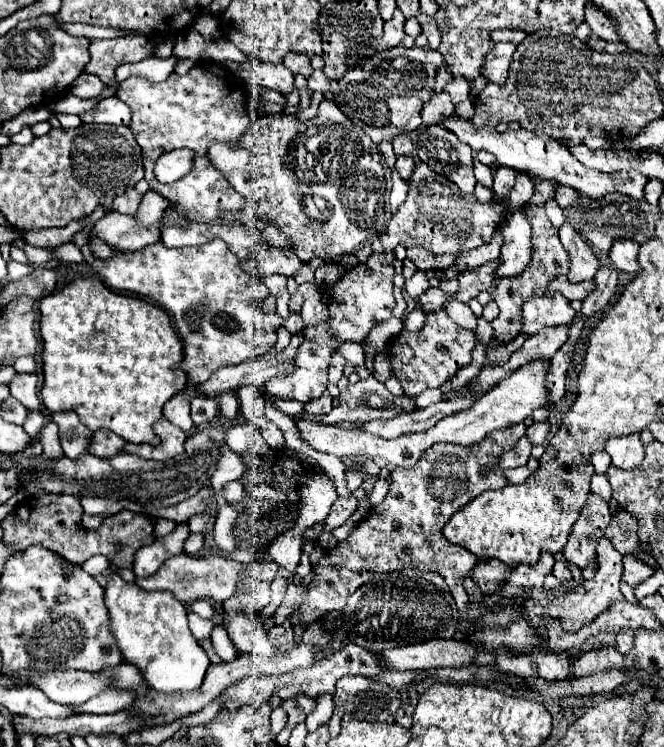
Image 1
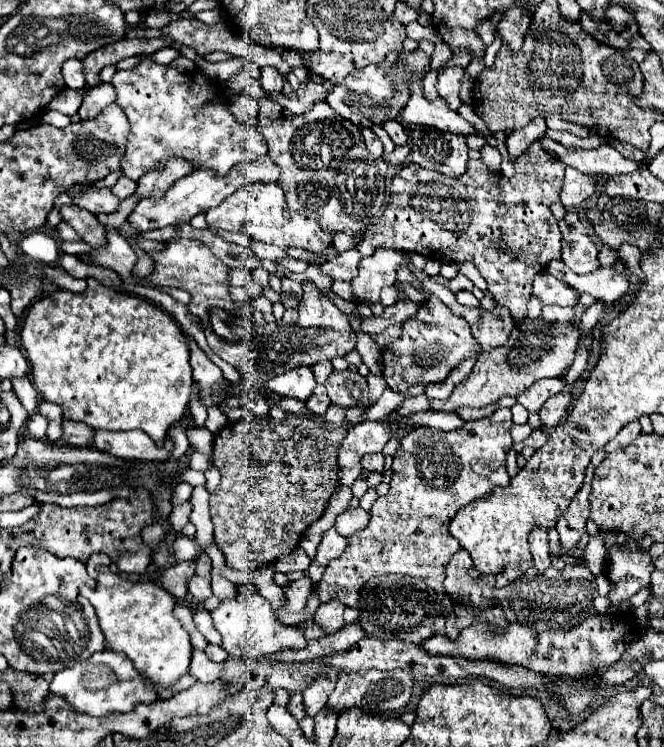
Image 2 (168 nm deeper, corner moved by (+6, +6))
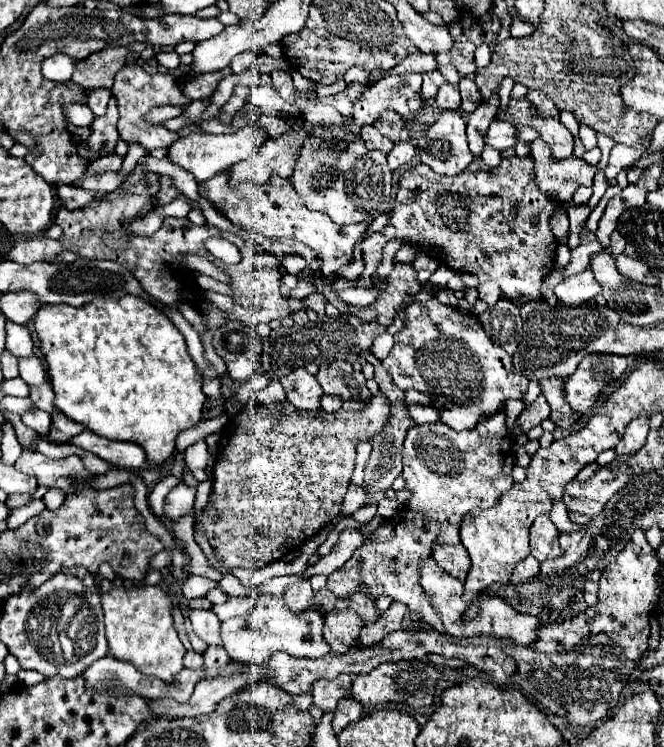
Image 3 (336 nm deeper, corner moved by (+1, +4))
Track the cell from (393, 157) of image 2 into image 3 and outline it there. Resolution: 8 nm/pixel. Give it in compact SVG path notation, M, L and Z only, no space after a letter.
M394 142L394 148L390 150L390 154L387 155L388 166L390 170L396 170L400 166L406 166L412 162L416 150L410 142Z

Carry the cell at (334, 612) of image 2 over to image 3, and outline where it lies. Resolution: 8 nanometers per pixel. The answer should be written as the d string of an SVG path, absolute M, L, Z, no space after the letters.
M354 594L352 596L350 608L356 610L356 612L360 612L360 616L362 616L364 622L376 622L382 616L382 612L376 610L376 604L370 598L362 596L362 594Z

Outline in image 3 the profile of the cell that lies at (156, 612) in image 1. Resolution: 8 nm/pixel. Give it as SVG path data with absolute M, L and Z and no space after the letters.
M102 580L100 604L106 622L108 654L116 660L130 662L146 676L156 676L172 684L174 676L184 668L182 658L186 654L186 648L182 646L172 624L172 598L160 586L134 586L128 590Z

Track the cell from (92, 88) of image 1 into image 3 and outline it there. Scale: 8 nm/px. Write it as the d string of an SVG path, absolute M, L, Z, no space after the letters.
M58 54L58 56L50 56L42 62L42 76L54 82L66 82L70 80L72 72L74 72L74 64L76 60L70 58L68 54Z

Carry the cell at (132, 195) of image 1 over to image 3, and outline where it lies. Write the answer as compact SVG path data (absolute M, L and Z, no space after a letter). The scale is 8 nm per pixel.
M54 184L56 186L56 196L58 200L68 208L68 210L78 210L84 208L90 200L96 200L98 196L104 196L102 192L86 192L82 188L74 186L64 186L64 184Z

